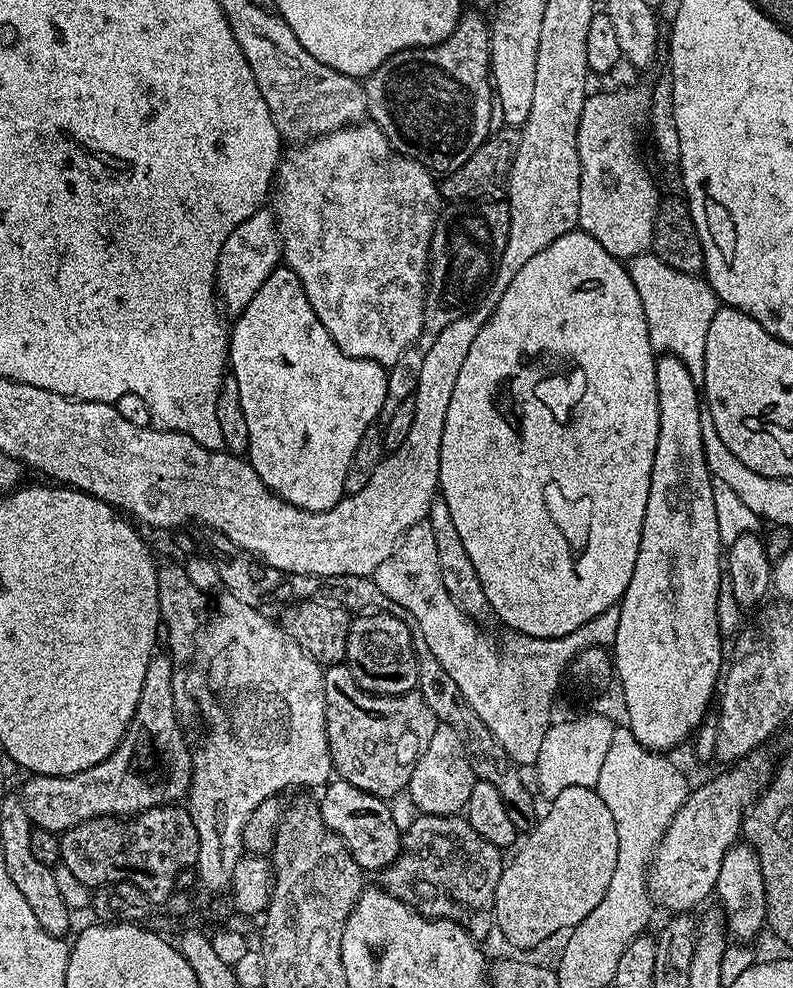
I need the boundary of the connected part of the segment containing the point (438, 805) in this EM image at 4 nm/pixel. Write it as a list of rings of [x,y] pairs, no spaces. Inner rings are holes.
[[[437,723],[434,738],[412,771],[406,792],[411,796],[417,813],[422,816],[454,816],[463,813],[470,802],[470,790],[474,790],[477,779],[464,753],[462,742],[450,726]]]

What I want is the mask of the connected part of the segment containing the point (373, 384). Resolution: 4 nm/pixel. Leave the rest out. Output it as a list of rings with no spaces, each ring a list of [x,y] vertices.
[[[278,266],[272,271],[270,278],[266,278],[266,282],[262,282],[258,294],[254,294],[254,298],[250,298],[250,306],[246,306],[246,310],[242,310],[239,316],[235,317],[233,324],[228,336],[228,366],[231,377],[233,374],[236,382],[238,402],[248,436],[248,461],[252,469],[262,478],[262,482],[269,490],[283,498],[288,504],[292,504],[296,508],[305,508],[311,512],[330,510],[338,501],[344,499],[346,495],[344,483],[346,482],[346,470],[350,470],[350,458],[354,458],[354,450],[358,450],[358,442],[362,442],[362,434],[365,430],[377,423],[382,404],[386,401],[388,378],[386,368],[376,361],[348,357],[336,346],[329,330],[323,326],[311,308],[307,294],[304,293],[303,286],[299,282],[298,274],[285,266]]]

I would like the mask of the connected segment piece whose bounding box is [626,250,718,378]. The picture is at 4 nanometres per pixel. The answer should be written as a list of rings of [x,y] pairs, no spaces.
[[[652,250],[631,257],[626,267],[638,290],[638,298],[642,298],[642,310],[646,314],[653,352],[677,356],[692,376],[703,377],[706,333],[718,307],[716,295],[707,279],[670,266]]]

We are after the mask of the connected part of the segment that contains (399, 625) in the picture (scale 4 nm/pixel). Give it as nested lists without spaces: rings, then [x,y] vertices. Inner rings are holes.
[[[372,610],[367,614],[357,615],[351,621],[351,628],[348,632],[347,659],[361,673],[364,671],[376,683],[373,684],[375,691],[385,696],[402,696],[419,685],[422,679],[420,660],[416,657],[415,646],[412,645],[414,632],[409,621],[399,620],[398,617],[391,616],[386,611]]]

